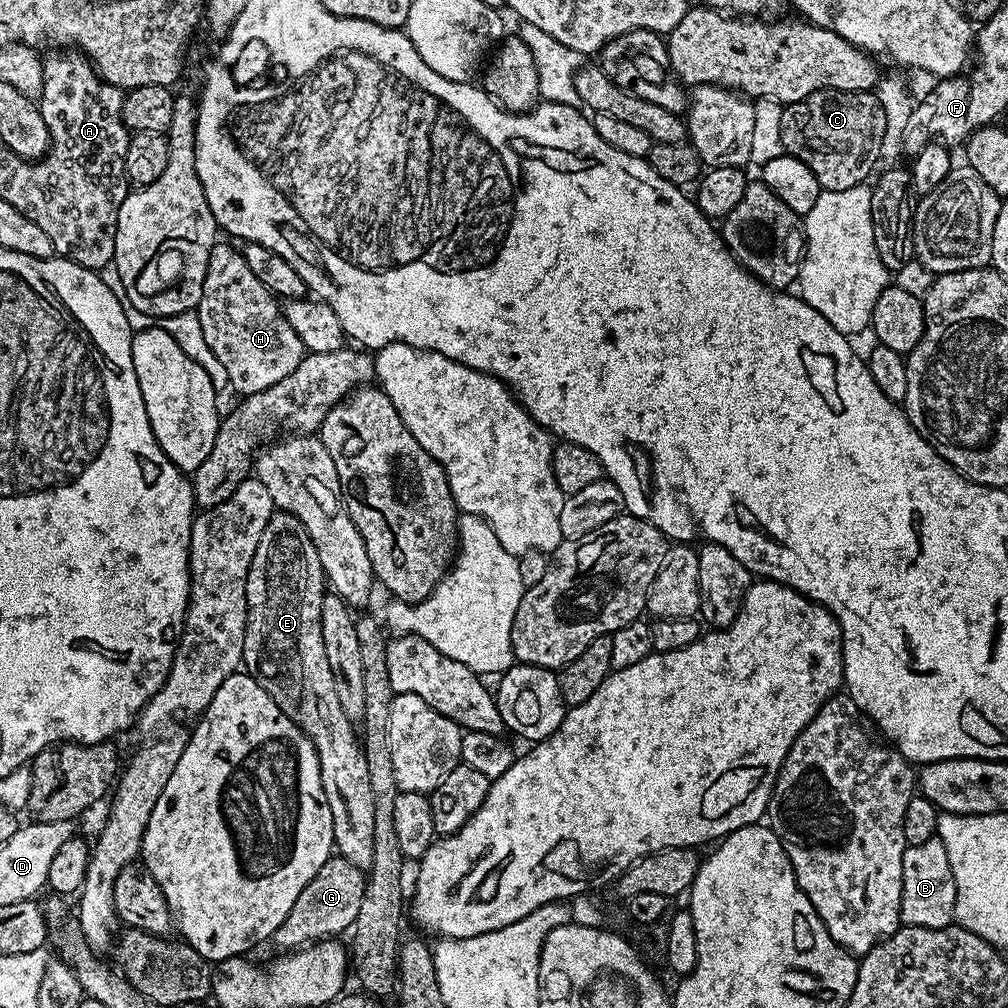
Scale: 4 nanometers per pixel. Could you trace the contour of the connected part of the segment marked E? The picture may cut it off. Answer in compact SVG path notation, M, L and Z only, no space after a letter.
M279 510L272 513L270 522L266 522L266 530L262 530L262 539L258 542L258 550L254 550L254 562L250 562L250 570L246 578L246 602L248 603L248 621L244 627L244 658L243 667L248 675L254 677L258 682L258 686L262 686L266 690L266 694L270 694L270 698L274 698L274 702L286 713L286 715L298 725L306 735L310 738L310 742L314 746L314 750L318 754L318 766L322 770L322 790L326 790L326 802L330 802L330 818L334 822L334 838L332 839L335 851L339 855L344 856L351 862L353 868L371 869L372 859L374 858L374 794L370 791L370 770L366 770L366 758L364 757L364 746L361 737L358 735L357 725L350 718L346 718L346 713L342 710L341 703L338 702L338 693L334 690L334 674L330 674L330 662L326 658L326 646L322 646L322 602L326 595L326 581L324 579L324 571L322 570L322 562L318 558L318 550L314 546L314 542L310 538L310 534L306 530L306 526L302 526L302 522L294 514L289 512L281 512Z

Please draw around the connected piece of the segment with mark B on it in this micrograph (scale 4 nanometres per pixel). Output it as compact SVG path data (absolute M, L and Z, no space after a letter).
M939 838L921 844L909 844L902 854L902 906L900 922L904 926L947 928L956 918L956 887L946 858L946 846Z

